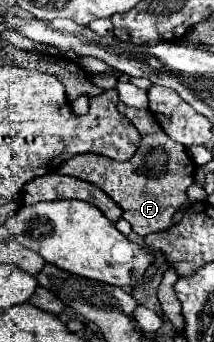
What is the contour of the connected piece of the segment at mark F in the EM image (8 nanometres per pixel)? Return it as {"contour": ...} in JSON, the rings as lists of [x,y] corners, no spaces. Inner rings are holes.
{"contour":[[[121,101],[117,107],[125,117],[129,117],[129,121],[141,133],[141,146],[136,154],[125,163],[119,163],[109,157],[103,157],[103,155],[75,155],[59,167],[59,173],[89,181],[89,183],[97,185],[101,191],[105,191],[113,201],[117,201],[123,207],[123,219],[127,219],[131,223],[133,233],[143,237],[153,231],[169,229],[175,223],[175,213],[179,209],[183,209],[183,205],[187,203],[187,187],[193,183],[195,163],[191,161],[191,157],[183,145],[175,143],[161,131],[159,123],[153,119],[153,115],[147,109],[131,109]],[[153,147],[165,149],[165,153],[171,157],[171,165],[167,167],[167,173],[157,179],[135,173],[139,163],[143,163],[143,155],[147,155],[149,149],[153,149]]]}

